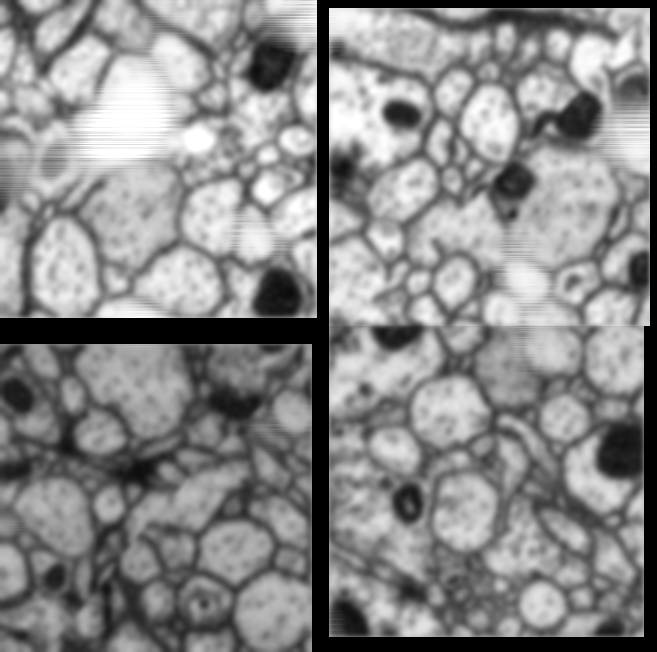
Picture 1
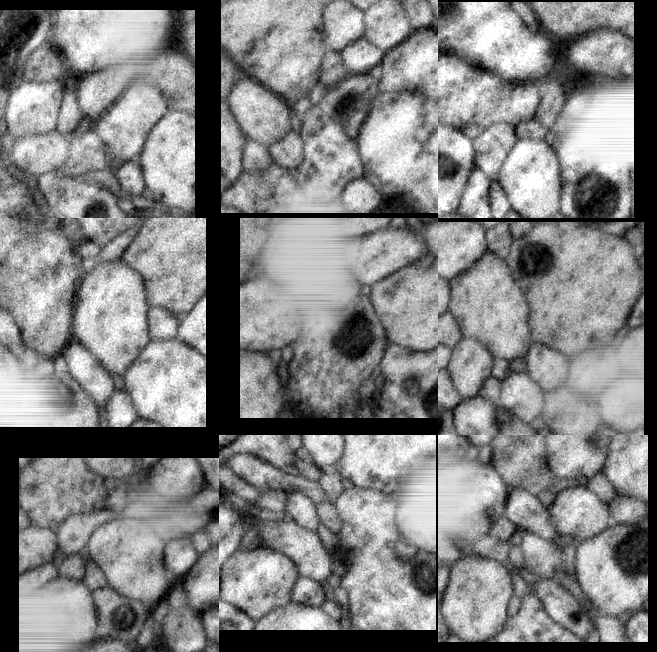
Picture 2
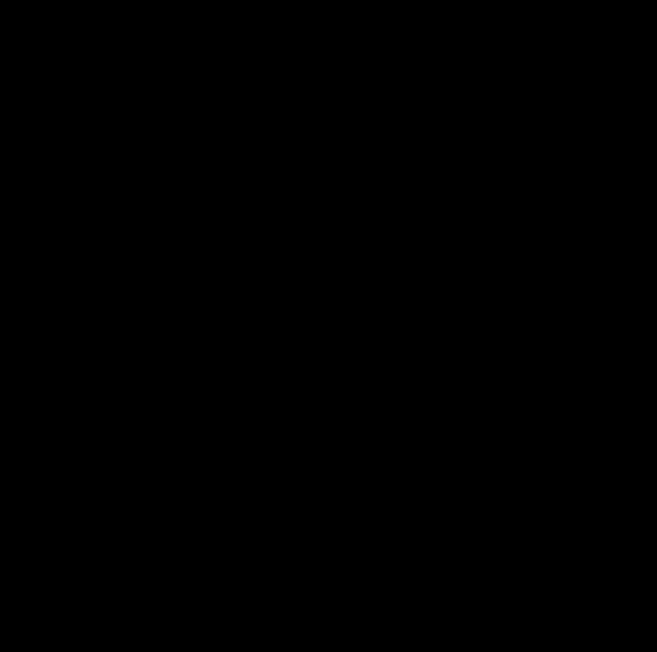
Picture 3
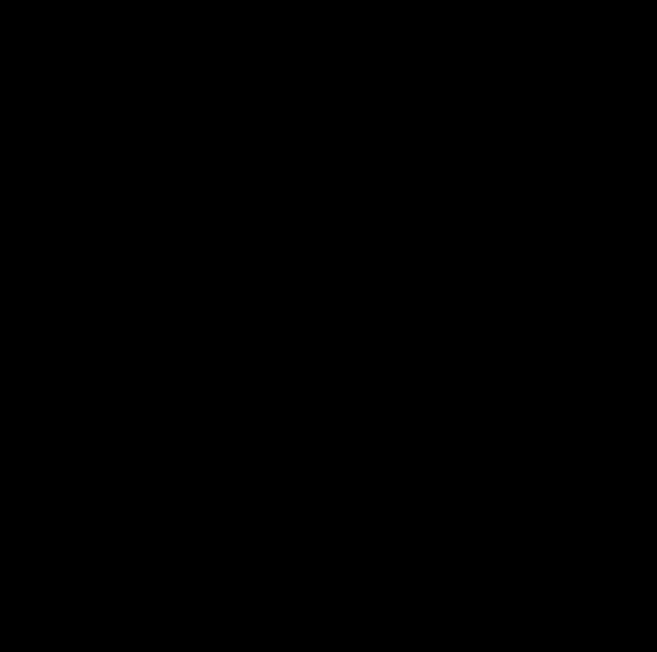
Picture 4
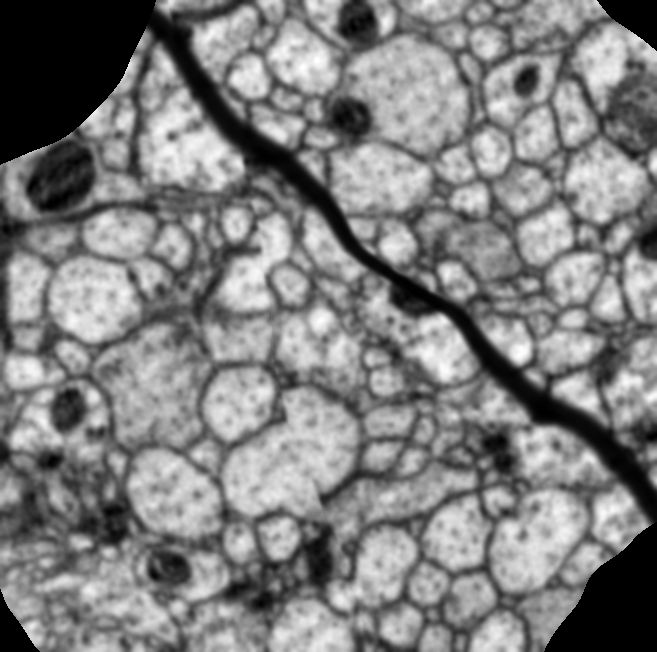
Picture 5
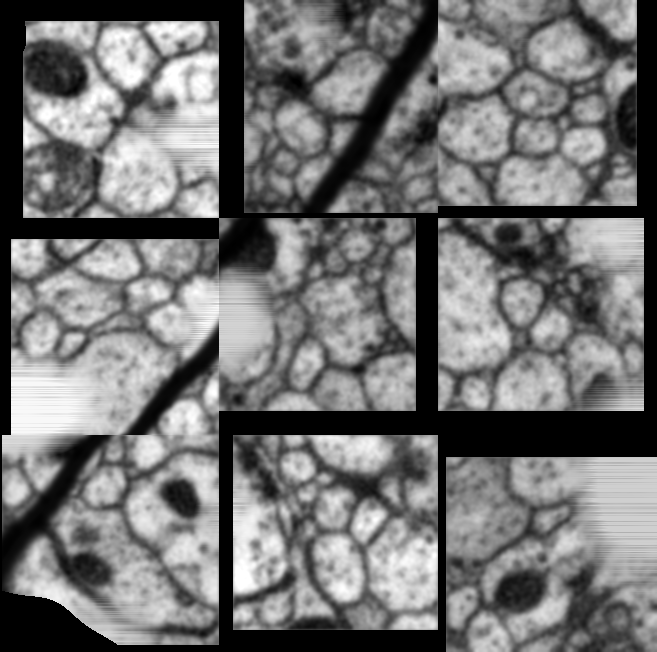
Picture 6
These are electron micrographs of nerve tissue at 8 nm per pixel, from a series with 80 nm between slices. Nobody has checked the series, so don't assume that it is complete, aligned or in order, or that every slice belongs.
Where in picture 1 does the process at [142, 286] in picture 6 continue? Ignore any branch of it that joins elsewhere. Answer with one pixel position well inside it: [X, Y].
[572, 284]

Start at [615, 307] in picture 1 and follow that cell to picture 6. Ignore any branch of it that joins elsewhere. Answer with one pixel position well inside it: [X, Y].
[116, 259]

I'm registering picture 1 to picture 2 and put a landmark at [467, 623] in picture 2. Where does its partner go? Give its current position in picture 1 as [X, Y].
[456, 538]

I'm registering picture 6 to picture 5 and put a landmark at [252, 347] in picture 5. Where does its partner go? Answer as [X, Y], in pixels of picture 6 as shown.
[350, 398]

